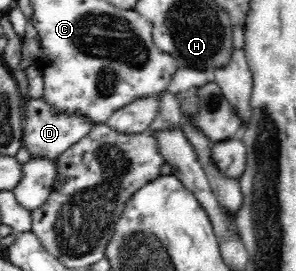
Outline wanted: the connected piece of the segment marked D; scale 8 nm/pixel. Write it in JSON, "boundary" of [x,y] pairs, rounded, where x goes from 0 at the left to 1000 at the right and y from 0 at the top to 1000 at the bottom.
{"boundary":[[[108,362],[95,395],[95,443],[84,469],[81,517],[95,535],[111,579],[189,587],[209,561],[220,561],[247,528],[267,524],[274,509],[287,509],[294,494],[307,494],[307,480],[331,454],[304,443],[280,421],[243,421],[240,413],[203,413],[189,406],[159,365]]]}

